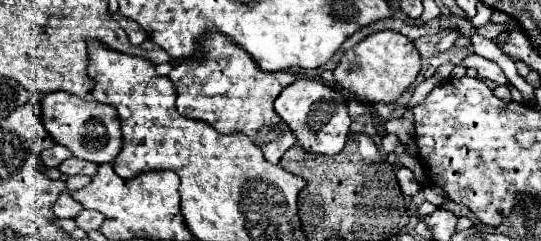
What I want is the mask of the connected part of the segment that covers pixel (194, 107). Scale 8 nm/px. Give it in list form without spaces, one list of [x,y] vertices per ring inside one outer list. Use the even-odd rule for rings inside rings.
[[[206,33],[200,51],[200,57],[178,61],[178,65],[168,75],[176,85],[176,107],[180,115],[202,119],[220,133],[244,131],[250,141],[262,149],[264,159],[276,165],[280,157],[296,143],[296,137],[274,111],[274,99],[284,87],[296,81],[296,75],[290,71],[262,71],[244,49],[240,49],[222,33]]]

